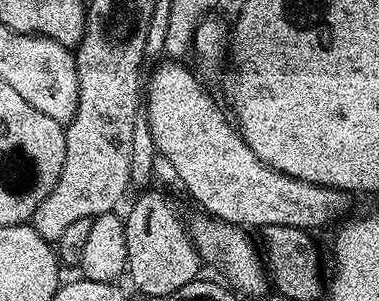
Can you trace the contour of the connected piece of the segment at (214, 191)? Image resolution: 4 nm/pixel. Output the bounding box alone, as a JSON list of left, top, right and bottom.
[145,61,348,231]

